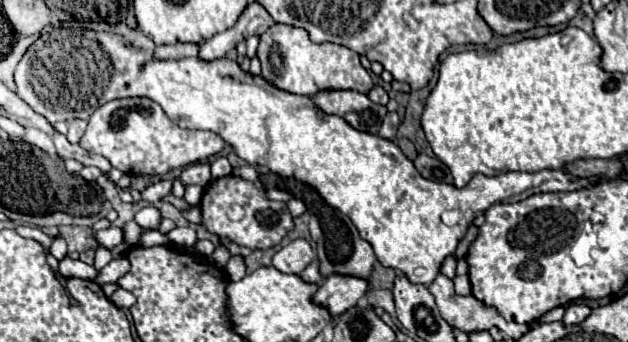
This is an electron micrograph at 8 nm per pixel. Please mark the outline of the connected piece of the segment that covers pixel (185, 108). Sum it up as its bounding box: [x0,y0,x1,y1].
[16,28,610,284]

